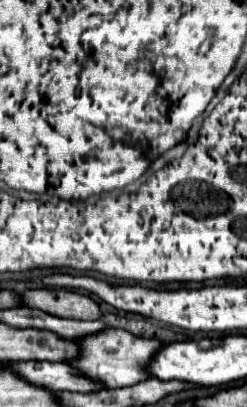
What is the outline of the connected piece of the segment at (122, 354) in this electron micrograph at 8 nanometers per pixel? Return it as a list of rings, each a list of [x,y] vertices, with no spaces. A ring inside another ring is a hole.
[[[103,329],[99,331],[99,335],[97,333],[85,335],[77,339],[75,343],[79,347],[79,355],[67,361],[71,363],[71,367],[83,373],[83,377],[95,379],[97,383],[103,383],[105,387],[127,387],[147,379],[143,375],[143,363],[147,363],[147,359],[151,357],[151,351],[155,351],[155,347],[159,347],[161,341],[141,339],[123,329]]]

